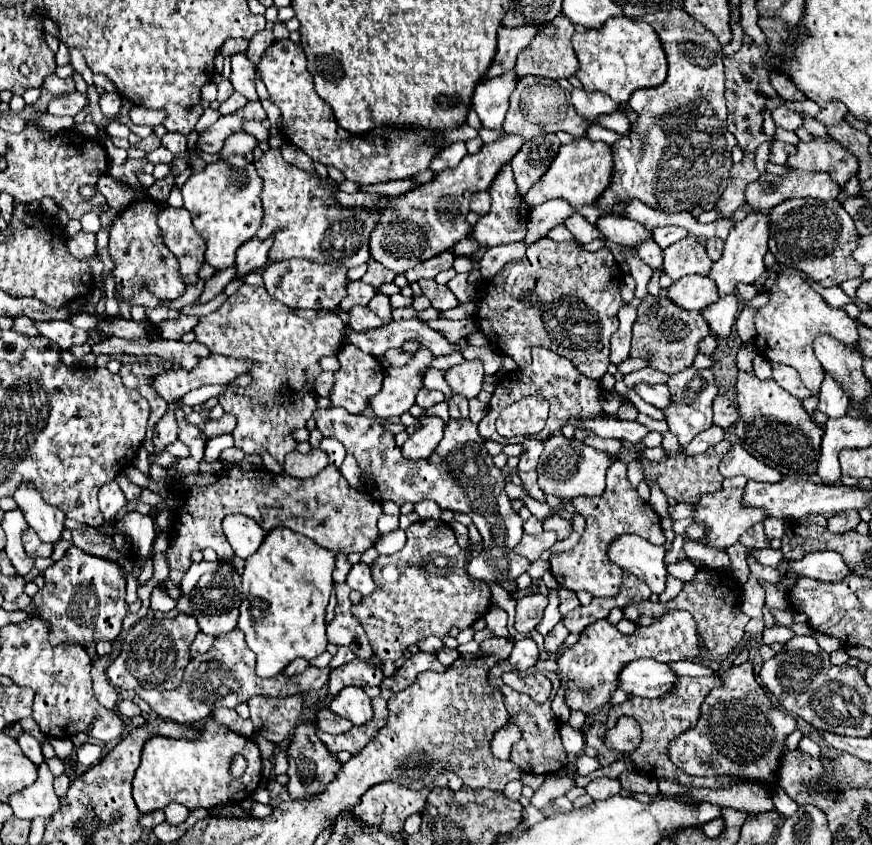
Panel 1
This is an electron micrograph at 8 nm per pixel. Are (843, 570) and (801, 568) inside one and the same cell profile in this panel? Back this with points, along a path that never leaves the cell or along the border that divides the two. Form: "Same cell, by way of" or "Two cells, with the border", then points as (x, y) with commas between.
Same cell, by way of (823, 560)

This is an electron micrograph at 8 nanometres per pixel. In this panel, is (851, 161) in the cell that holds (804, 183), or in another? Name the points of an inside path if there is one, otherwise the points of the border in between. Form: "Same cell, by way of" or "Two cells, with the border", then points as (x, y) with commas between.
Two cells, with the border (792, 169), (801, 169), (808, 172), (829, 173), (831, 175), (832, 181), (836, 181), (836, 183), (840, 187), (843, 187)

